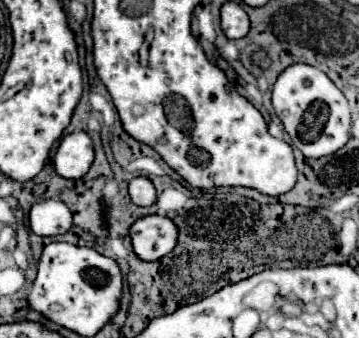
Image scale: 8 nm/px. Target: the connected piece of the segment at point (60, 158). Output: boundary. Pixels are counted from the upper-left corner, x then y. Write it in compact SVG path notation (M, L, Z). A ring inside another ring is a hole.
M72 132L64 136L54 156L56 172L68 180L82 178L92 162L94 162L94 148L88 132Z

